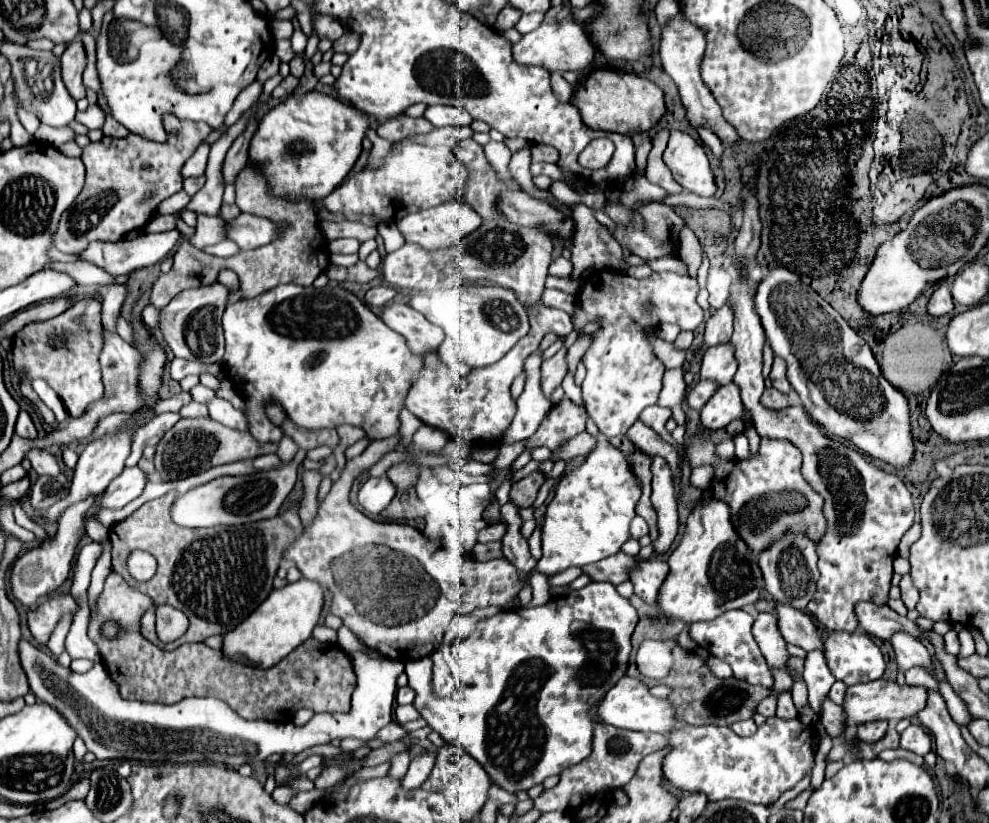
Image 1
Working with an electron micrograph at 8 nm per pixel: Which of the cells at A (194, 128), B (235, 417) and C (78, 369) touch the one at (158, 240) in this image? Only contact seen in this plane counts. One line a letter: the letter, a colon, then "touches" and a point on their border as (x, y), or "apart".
A: touches (99, 241)
B: apart
C: apart

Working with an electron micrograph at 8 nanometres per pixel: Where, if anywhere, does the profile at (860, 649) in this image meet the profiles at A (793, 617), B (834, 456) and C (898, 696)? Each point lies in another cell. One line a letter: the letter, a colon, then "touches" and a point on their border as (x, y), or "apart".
A: touches (823, 643)
B: touches (846, 630)
C: touches (864, 682)

